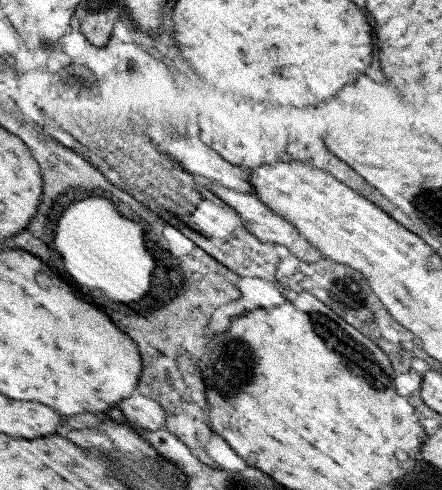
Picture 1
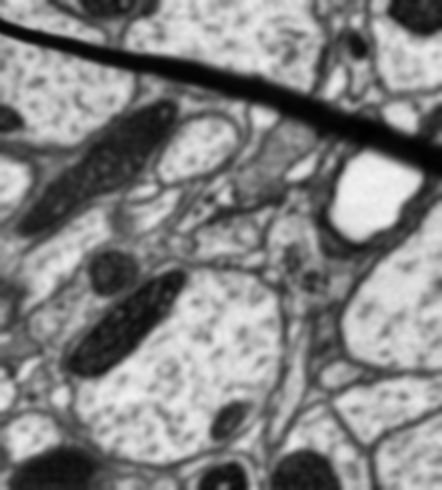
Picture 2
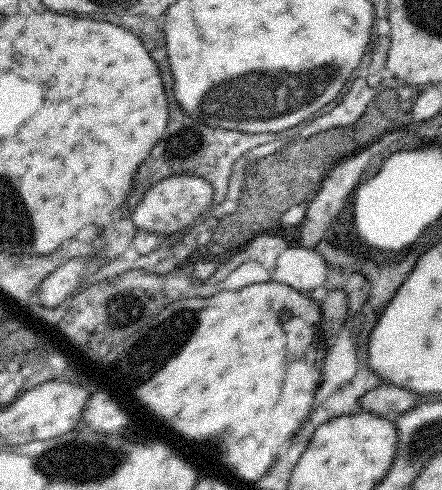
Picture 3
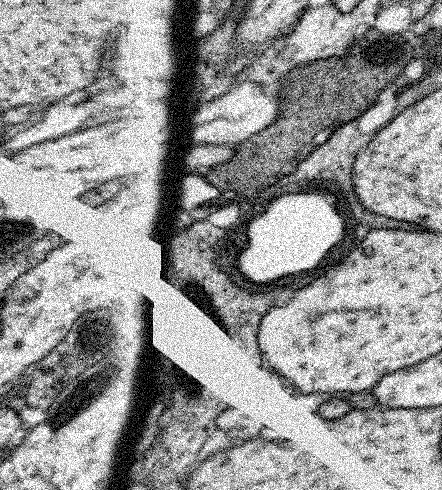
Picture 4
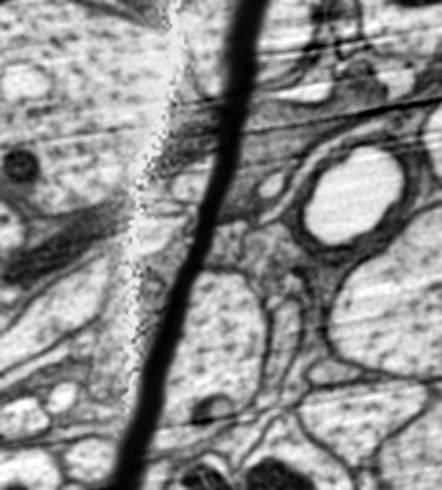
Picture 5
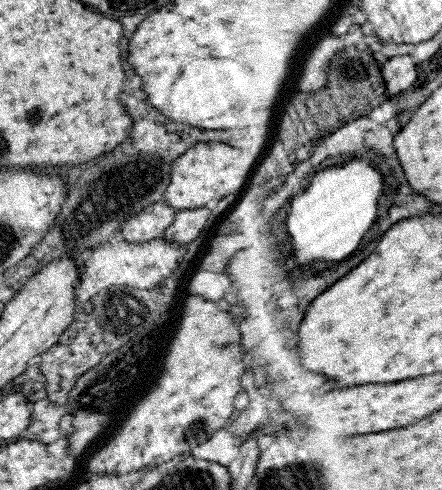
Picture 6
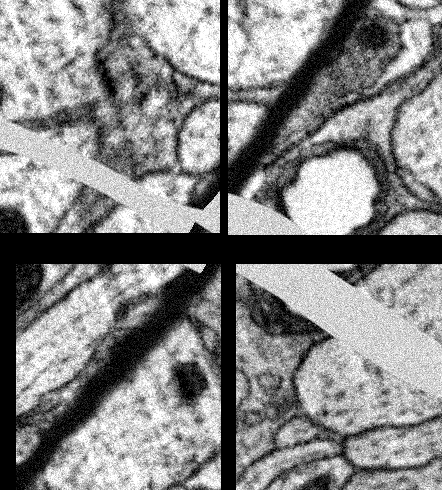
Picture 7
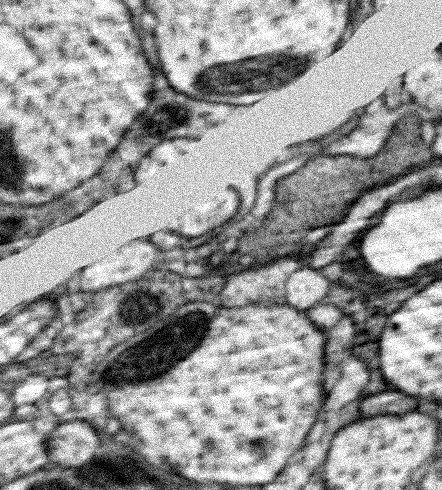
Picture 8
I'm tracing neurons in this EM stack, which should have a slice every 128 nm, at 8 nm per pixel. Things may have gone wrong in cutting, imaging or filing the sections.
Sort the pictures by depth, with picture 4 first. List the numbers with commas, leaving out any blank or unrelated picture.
4, 1, 7, 6, 2, 5, 8, 3

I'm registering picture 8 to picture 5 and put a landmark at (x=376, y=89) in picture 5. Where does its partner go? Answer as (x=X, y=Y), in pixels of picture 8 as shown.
(x=421, y=141)

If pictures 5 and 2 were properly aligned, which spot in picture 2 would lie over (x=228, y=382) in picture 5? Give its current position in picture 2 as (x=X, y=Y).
(x=261, y=381)

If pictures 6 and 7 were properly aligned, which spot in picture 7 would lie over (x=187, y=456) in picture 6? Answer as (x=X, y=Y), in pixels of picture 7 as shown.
(x=198, y=484)

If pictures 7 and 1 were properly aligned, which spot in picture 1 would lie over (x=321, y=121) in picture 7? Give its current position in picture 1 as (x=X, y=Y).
(x=98, y=164)

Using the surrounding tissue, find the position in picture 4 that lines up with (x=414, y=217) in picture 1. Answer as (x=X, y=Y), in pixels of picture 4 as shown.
(x=38, y=248)

